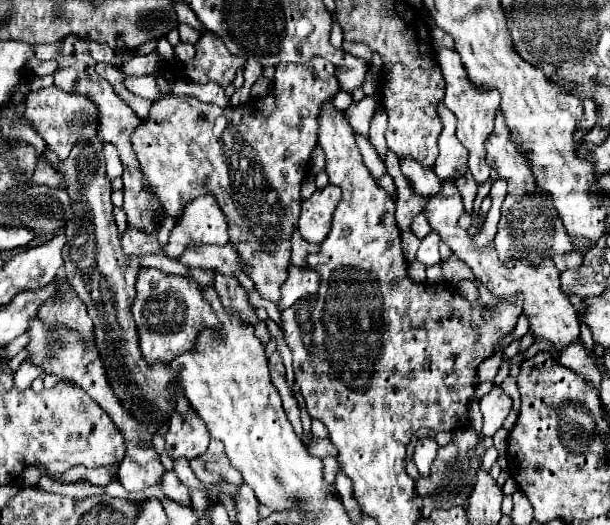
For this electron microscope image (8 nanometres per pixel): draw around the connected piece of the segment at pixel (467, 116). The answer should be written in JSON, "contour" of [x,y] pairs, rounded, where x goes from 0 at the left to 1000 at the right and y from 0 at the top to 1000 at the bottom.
{"contour":[[[721,90],[718,101],[715,101],[715,116],[718,116],[718,124],[725,131],[725,147],[731,154],[728,200],[751,223],[748,261],[770,288],[767,322],[777,333],[780,349],[790,349],[790,345],[797,345],[803,337],[803,314],[797,307],[793,269],[807,253],[807,223],[810,223],[810,211],[820,204],[820,177],[813,177],[813,170],[787,170],[787,166],[774,162],[774,154],[767,154],[767,143],[761,139],[757,112],[754,112],[754,105],[744,93]]]}

